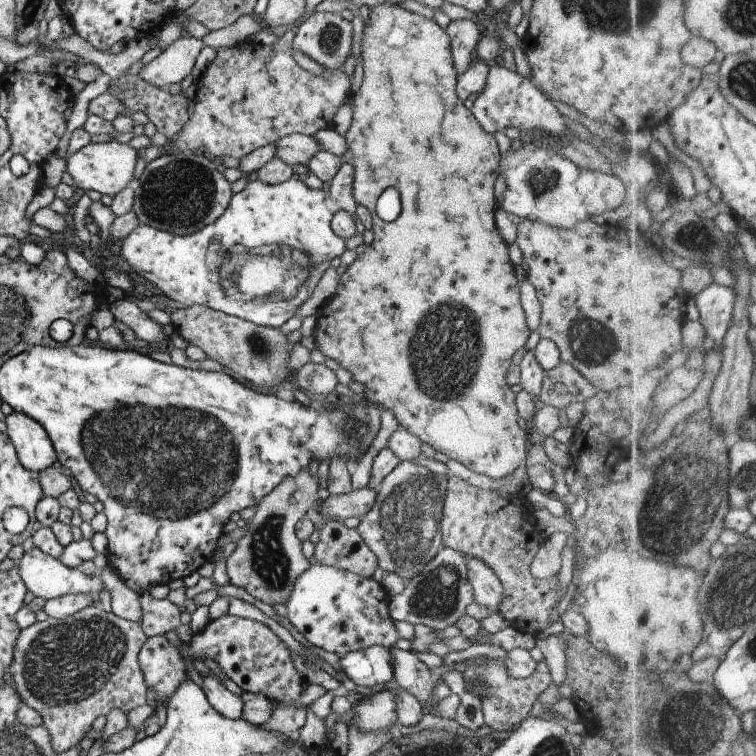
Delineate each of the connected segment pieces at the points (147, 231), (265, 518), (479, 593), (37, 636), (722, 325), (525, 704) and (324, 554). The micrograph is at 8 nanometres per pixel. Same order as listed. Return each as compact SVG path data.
M343 164L343 170L339 170L331 180L331 190L329 190L329 192L311 190L311 188L307 188L303 182L295 180L295 178L289 178L287 181L277 185L265 185L256 179L254 182L247 183L241 192L233 194L233 196L230 197L226 210L216 220L213 220L213 222L190 235L173 235L166 231L161 231L139 223L138 226L133 228L133 231L123 239L123 242L121 242L120 256L125 259L125 262L129 264L133 271L140 274L147 282L153 284L161 291L161 298L170 298L187 307L194 305L207 306L209 309L223 312L225 315L241 318L255 325L279 328L296 314L297 308L302 303L305 303L305 300L308 300L317 282L321 279L321 276L332 265L332 260L337 259L345 250L345 242L331 231L330 221L338 211L357 208L350 196L352 171L352 164Z
M305 468L294 476L285 476L269 495L261 498L235 550L226 558L224 566L229 584L242 588L267 605L271 606L271 602L284 604L294 579L310 566L302 554L301 541L295 537L294 527L309 506L315 504L317 490L317 476L311 476Z
M466 558L466 578L472 589L472 602L484 606L491 613L498 612L502 602L502 587L495 574L479 560Z
M88 605L68 618L56 620L50 617L35 622L18 632L12 662L8 666L13 679L13 688L22 703L39 714L41 723L50 735L52 750L59 755L87 734L91 723L99 715L107 715L112 709L127 713L132 708L147 703L146 687L136 657L145 642L141 628L136 623L103 611L99 605Z
M713 282L695 297L700 322L713 338L713 350L723 350L724 341L734 318L737 295L730 287Z
M479 657L479 664L470 664L465 668L465 671L461 673L463 676L463 683L465 691L471 693L474 688L472 685L478 685L482 693L478 696L480 701L480 708L482 710L482 718L484 723L492 728L493 731L511 731L517 725L519 725L524 718L528 715L532 705L536 702L536 698L539 693L547 689L550 684L550 675L547 671L544 660L536 664L534 674L531 674L528 678L525 679L515 679L509 676L506 672L505 666L502 664L501 659L491 660L486 657Z
M324 520L318 532L313 550L317 563L338 567L356 576L371 577L376 559L355 529L347 528L341 521Z

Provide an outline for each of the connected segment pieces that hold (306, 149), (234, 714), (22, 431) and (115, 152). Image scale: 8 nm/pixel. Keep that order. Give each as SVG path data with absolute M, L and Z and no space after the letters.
M292 133L274 144L274 157L287 165L306 165L319 150L320 145L312 137Z
M205 676L202 679L203 684L201 684L200 690L211 708L224 718L240 719L242 701L235 694L231 694L227 688L224 688L215 676Z
M11 412L5 416L6 436L14 447L22 468L39 472L52 466L56 455L46 438L45 430L22 413Z
M112 140L101 142L101 144L90 142L87 146L77 150L77 152L73 152L69 158L64 158L64 172L73 180L73 186L83 191L92 190L101 195L106 194L113 197L132 182L135 158L135 151L127 143L119 144L119 142Z

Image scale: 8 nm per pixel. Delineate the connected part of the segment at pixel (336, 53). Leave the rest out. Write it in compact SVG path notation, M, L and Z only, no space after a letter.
M314 12L298 26L292 39L292 48L315 61L323 68L341 69L345 57L350 53L352 25L341 16L331 12Z

